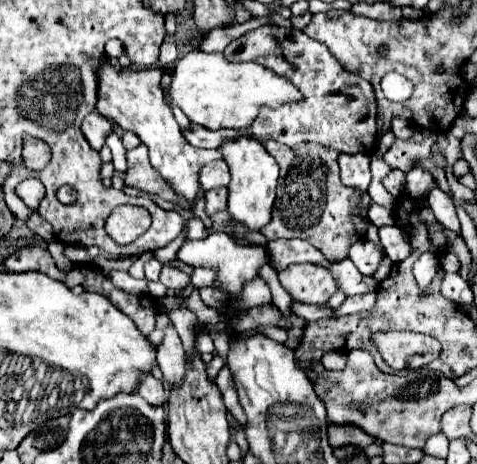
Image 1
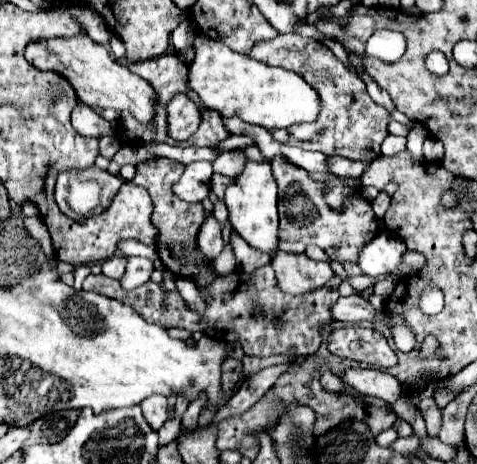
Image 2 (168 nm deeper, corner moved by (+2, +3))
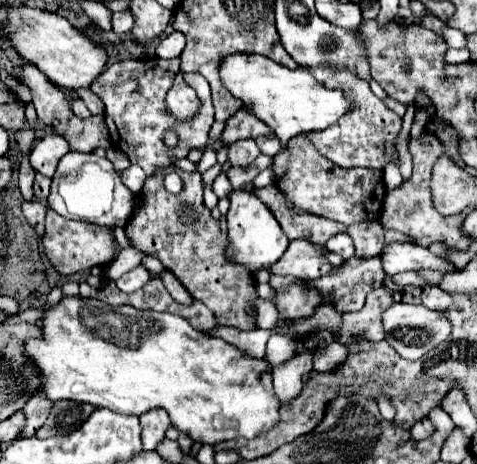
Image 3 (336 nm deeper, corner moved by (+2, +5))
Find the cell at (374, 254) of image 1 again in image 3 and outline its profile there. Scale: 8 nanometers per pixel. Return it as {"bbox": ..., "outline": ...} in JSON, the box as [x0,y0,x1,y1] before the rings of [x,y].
{"bbox":[381,242,455,276],"outline":[[[399,242],[389,244],[381,252],[381,258],[383,258],[383,268],[387,276],[407,272],[407,270],[421,270],[421,268],[439,270],[439,272],[455,270],[453,262],[447,260],[445,256],[437,256],[427,248],[415,246],[415,244],[399,244]]]}

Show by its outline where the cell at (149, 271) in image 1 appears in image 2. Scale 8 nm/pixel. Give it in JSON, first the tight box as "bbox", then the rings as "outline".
{"bbox":[121,256,155,290],"outline":[[[139,256],[127,258],[127,272],[121,278],[123,288],[131,290],[131,288],[137,288],[137,286],[149,282],[153,268],[155,266],[153,266],[153,262],[149,258],[139,258]]]}

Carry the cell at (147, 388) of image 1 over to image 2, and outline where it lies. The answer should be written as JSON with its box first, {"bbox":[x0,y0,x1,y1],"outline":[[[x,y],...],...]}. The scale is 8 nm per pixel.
{"bbox":[139,394,167,430],"outline":[[[163,394],[147,396],[139,406],[143,410],[145,420],[151,424],[151,428],[159,430],[165,424],[165,420],[167,420],[167,398]]]}

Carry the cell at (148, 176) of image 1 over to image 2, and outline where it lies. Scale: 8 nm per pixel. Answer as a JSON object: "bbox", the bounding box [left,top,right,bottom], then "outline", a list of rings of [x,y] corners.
{"bbox":[131,158,215,286],"outline":[[[151,158],[151,160],[137,164],[137,172],[135,172],[131,182],[143,186],[149,192],[149,196],[153,198],[155,210],[153,210],[151,222],[155,224],[155,228],[159,228],[159,234],[161,234],[157,250],[159,250],[163,264],[173,274],[177,274],[181,278],[183,276],[195,278],[197,286],[207,286],[207,284],[211,284],[211,280],[215,280],[215,276],[211,272],[211,266],[205,262],[205,258],[197,250],[197,232],[199,232],[201,222],[203,222],[203,206],[201,204],[189,204],[189,202],[177,198],[171,190],[173,184],[181,178],[183,168],[185,168],[183,164],[169,160],[169,158]]]}

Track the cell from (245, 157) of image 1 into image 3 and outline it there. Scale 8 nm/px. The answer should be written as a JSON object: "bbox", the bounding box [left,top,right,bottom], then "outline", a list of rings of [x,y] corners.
{"bbox":[225,192,289,276],"outline":[[[233,192],[231,206],[227,212],[225,258],[233,264],[243,266],[245,270],[249,270],[251,276],[255,276],[261,268],[271,268],[271,264],[275,264],[283,256],[287,246],[289,246],[289,238],[283,234],[271,210],[263,206],[263,202],[259,202],[259,198],[255,198],[253,192]]]}

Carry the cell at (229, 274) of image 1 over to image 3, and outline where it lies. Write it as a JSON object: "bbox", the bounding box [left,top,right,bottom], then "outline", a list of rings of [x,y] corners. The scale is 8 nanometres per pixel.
{"bbox":[213,172,233,198],"outline":[[[221,172],[221,174],[215,178],[215,182],[213,182],[213,190],[215,190],[215,194],[217,194],[219,198],[223,198],[227,192],[233,190],[233,186],[231,186],[231,182],[229,182],[229,178],[227,178],[225,172]]]}

